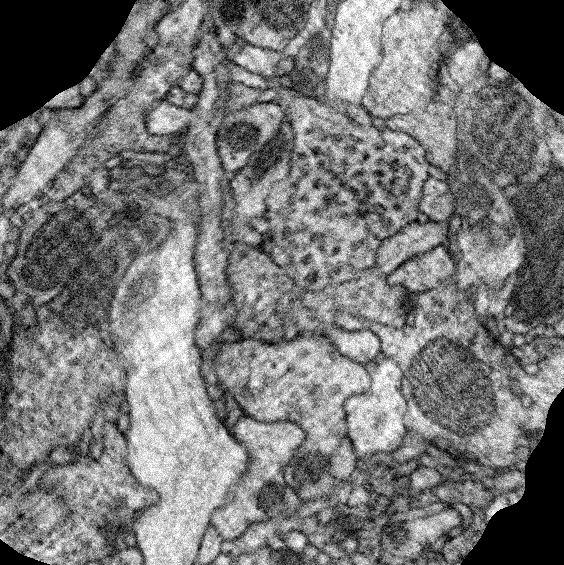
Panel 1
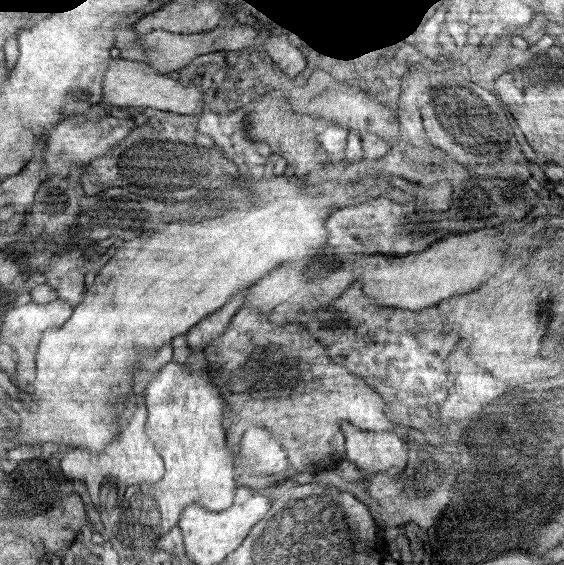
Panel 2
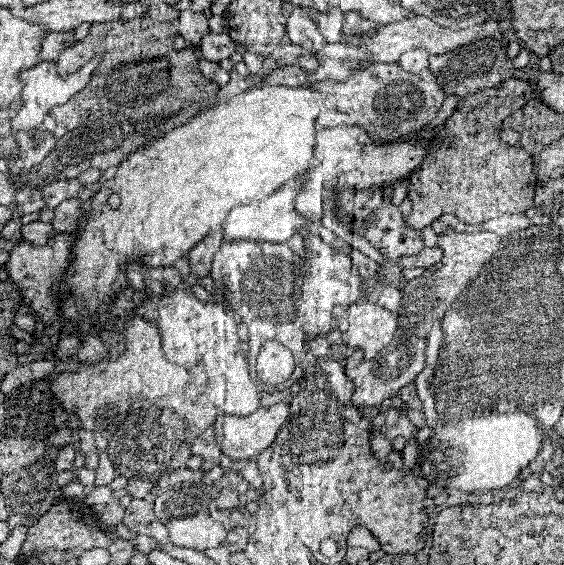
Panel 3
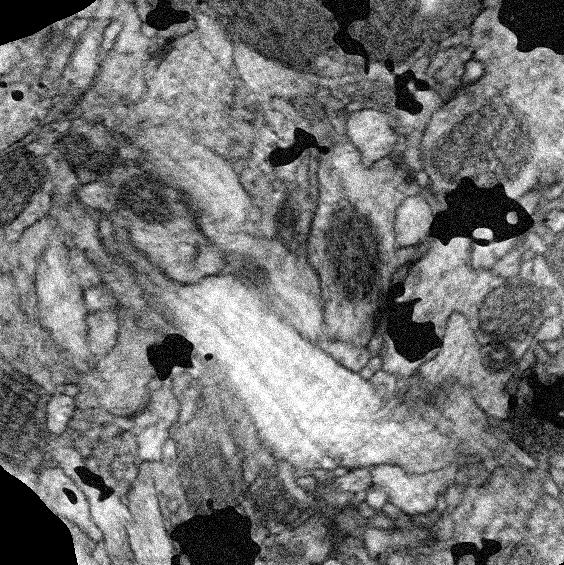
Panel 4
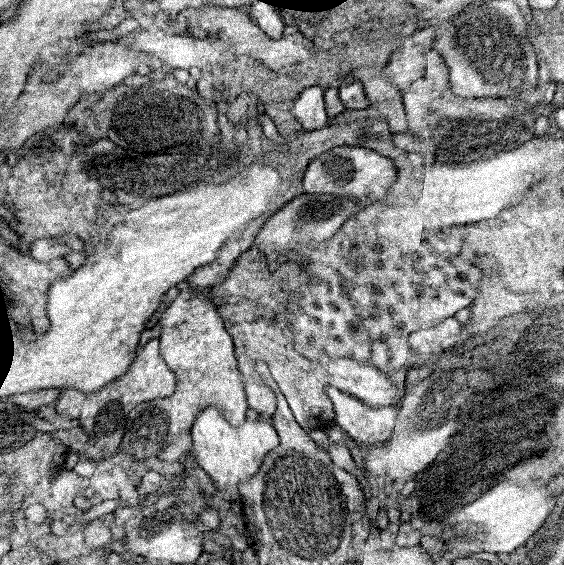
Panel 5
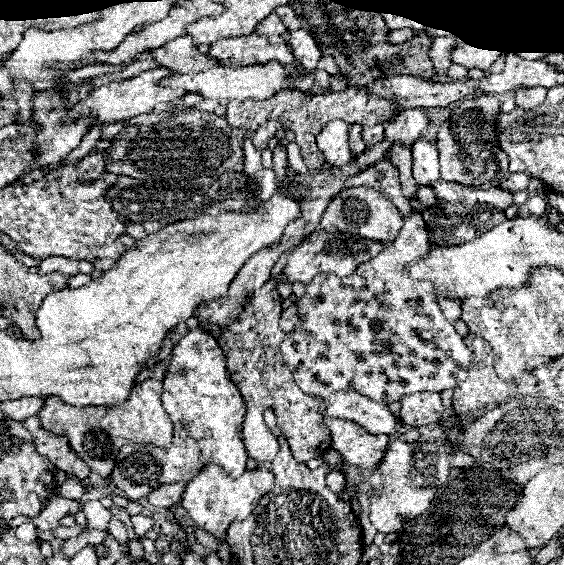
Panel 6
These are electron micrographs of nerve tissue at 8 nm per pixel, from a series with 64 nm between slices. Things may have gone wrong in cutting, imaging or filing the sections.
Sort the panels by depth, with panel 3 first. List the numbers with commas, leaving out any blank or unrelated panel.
3, 4, 2, 5, 6, 1

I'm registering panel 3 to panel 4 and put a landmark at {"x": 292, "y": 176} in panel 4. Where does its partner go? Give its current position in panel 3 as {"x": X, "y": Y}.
{"x": 363, "y": 232}

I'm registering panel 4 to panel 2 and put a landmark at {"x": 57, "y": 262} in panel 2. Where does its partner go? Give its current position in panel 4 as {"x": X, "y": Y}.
{"x": 341, "y": 505}

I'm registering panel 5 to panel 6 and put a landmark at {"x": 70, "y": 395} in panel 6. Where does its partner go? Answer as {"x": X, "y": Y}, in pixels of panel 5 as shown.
{"x": 84, "y": 380}

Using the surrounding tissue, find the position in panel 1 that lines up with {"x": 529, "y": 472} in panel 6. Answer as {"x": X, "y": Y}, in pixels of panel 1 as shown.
{"x": 543, "y": 149}

